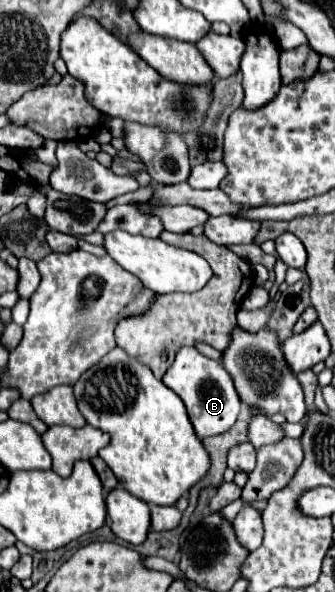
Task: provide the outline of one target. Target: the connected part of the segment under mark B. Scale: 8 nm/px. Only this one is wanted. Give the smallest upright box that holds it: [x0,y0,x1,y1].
[163,346,241,440]

